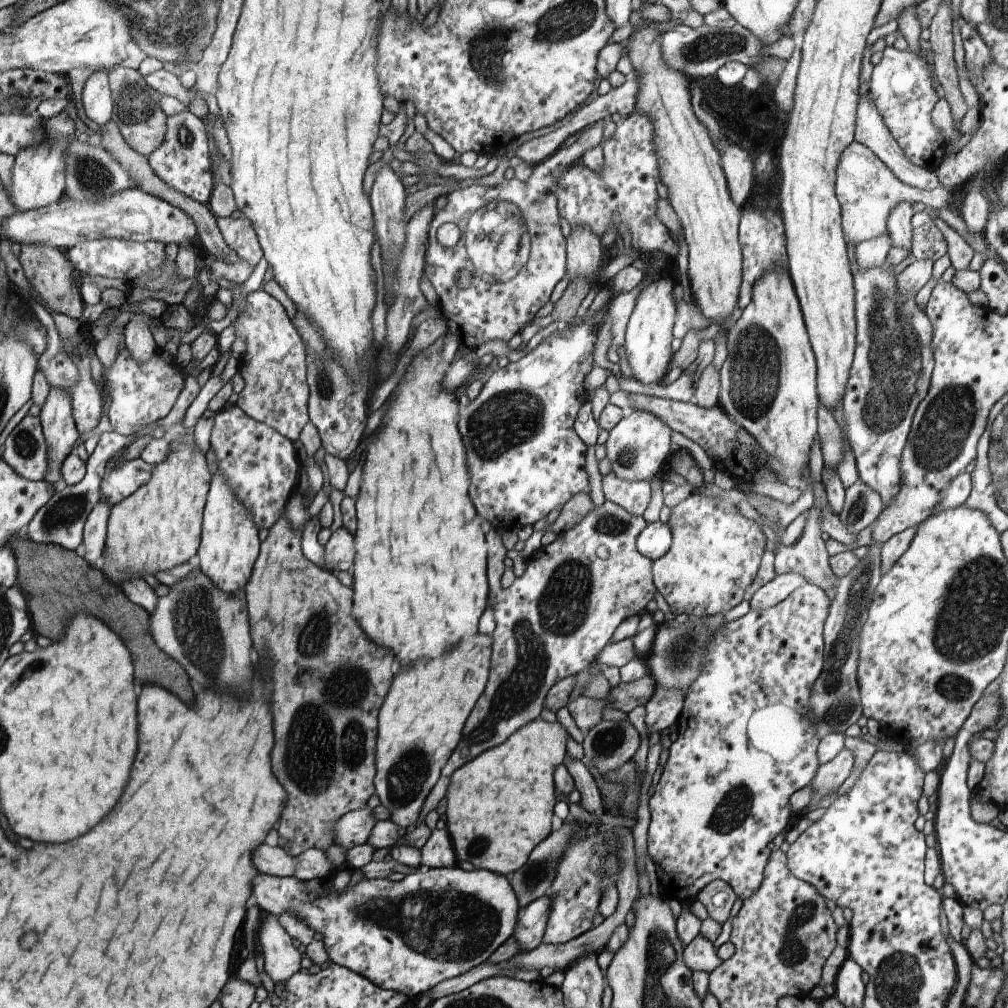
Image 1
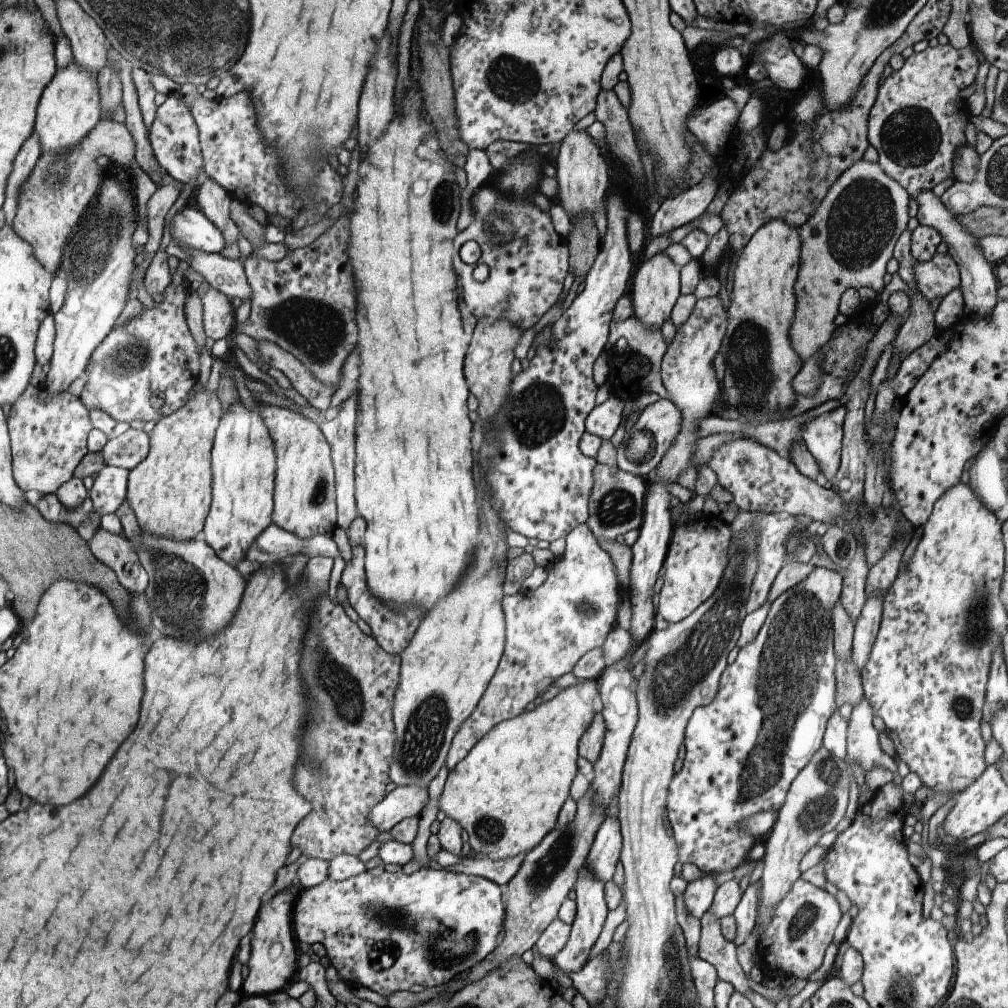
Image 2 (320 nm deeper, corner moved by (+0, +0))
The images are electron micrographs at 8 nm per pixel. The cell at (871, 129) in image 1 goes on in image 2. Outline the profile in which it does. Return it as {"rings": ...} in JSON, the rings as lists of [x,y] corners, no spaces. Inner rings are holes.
{"rings":[[[925,191],[914,197],[919,205],[917,213],[918,222],[924,227],[934,228],[942,237],[942,242],[948,246],[948,253],[952,256],[952,260],[958,266],[960,276],[960,292],[964,297],[965,317],[970,319],[988,318],[990,312],[996,306],[997,288],[996,279],[992,274],[990,262],[986,262],[980,248],[978,248],[978,239],[970,232],[964,231],[962,226],[937,198],[932,191]]]}

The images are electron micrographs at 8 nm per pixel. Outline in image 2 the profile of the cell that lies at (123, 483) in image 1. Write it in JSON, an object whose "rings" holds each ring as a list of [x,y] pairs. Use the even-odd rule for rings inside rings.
{"rings":[[[104,465],[98,472],[94,486],[89,491],[93,511],[99,517],[116,513],[127,500],[127,480],[129,472],[118,466]]]}

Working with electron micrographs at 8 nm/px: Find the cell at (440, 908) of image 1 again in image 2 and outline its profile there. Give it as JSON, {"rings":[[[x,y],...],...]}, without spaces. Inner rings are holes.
{"rings":[[[433,865],[412,874],[385,871],[380,876],[372,876],[365,871],[342,881],[326,878],[321,885],[304,887],[299,892],[294,902],[292,922],[298,944],[321,944],[341,980],[359,983],[386,997],[398,992],[419,994],[471,971],[499,946],[505,909],[498,884],[483,877],[458,874]],[[377,941],[390,943],[396,948],[394,965],[382,972],[376,972],[370,966],[370,952]]]}

